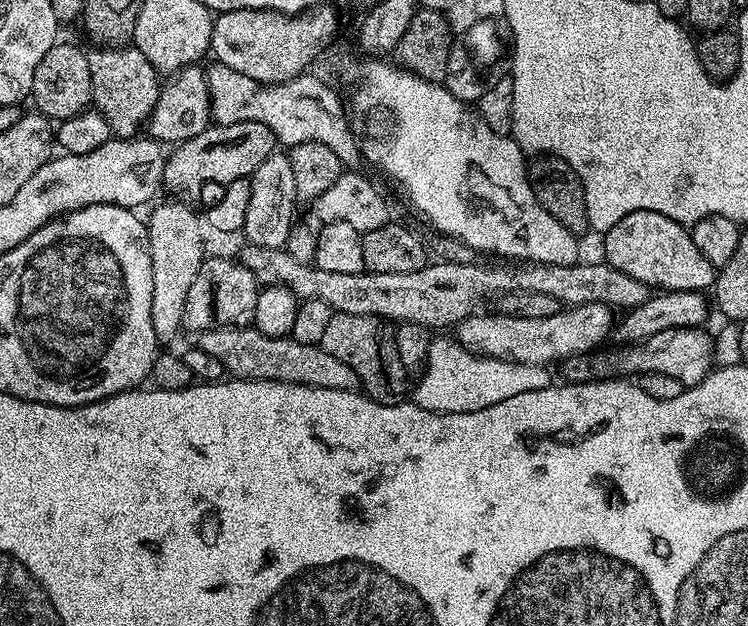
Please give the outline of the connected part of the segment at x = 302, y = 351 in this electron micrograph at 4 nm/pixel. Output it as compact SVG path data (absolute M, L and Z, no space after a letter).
M255 326L211 328L199 333L198 347L218 358L225 373L237 380L273 380L283 384L305 384L326 390L354 392L360 388L360 379L346 362L326 354L319 344L307 344L293 340L291 336L267 336Z

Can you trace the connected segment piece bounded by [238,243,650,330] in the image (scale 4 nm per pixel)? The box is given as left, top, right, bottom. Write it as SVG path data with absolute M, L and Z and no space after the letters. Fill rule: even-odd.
M245 243L243 247L244 253L239 253L238 259L255 274L261 285L281 284L300 300L326 302L326 306L330 306L333 312L379 316L385 322L421 324L429 330L451 329L473 315L475 308L472 307L475 304L480 304L491 296L492 299L499 298L504 292L550 294L550 298L558 298L564 306L606 304L613 310L642 306L642 302L646 302L650 295L649 285L638 282L638 278L630 278L630 274L622 274L622 270L614 270L614 266L606 262L526 262L521 266L508 266L512 268L487 268L484 264L457 262L448 258L445 259L445 264L429 262L422 270L414 270L410 274L378 274L367 270L354 274L338 274L334 270L322 270L296 262L284 248L263 248L249 243Z

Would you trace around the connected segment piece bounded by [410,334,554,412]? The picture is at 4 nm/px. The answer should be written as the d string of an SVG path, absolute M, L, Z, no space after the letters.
M437 335L430 342L428 361L424 364L410 396L419 408L431 412L477 412L486 410L486 406L494 406L494 402L506 402L506 398L515 398L518 394L526 394L526 390L542 390L553 383L549 369L543 364L516 364L512 360L496 360L493 356L482 356L470 348L463 348L455 339Z

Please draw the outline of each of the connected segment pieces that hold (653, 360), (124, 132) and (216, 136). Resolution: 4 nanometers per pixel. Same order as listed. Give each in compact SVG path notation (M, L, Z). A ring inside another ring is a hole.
M671 328L658 330L658 334L650 334L650 338L641 340L638 344L627 345L617 354L616 360L608 364L609 373L620 378L636 378L645 372L650 374L667 374L670 378L678 378L685 388L693 388L701 384L714 371L716 359L714 346L716 345L713 333L704 332L699 328Z
M135 46L101 47L88 52L88 61L95 111L100 112L106 122L110 122L113 137L135 137L139 133L136 131L139 128L141 131L147 125L148 115L154 110L154 102L158 102L162 80L156 68L146 62L146 54L142 54Z
M238 122L237 124L216 124L215 126L209 126L207 130L205 130L202 134L198 134L194 138L190 138L189 140L185 140L183 144L177 144L175 147L171 149L170 155L164 161L164 182L163 187L165 189L169 188L169 193L172 194L180 194L176 192L196 192L199 190L203 184L212 184L216 183L217 186L223 186L225 184L229 184L230 182L234 182L238 178L242 178L243 176L251 177L252 172L254 170L258 170L258 166L262 166L262 162L266 162L266 158L270 158L272 153L277 151L278 141L276 136L270 130L270 126L266 126L262 122Z

